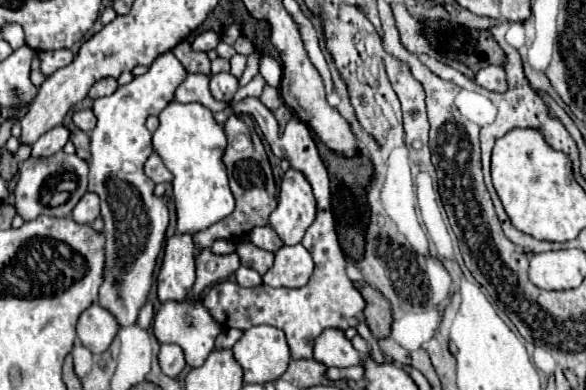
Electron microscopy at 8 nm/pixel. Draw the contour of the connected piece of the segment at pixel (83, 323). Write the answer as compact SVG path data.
M91 305L85 309L77 321L79 341L95 355L101 355L117 335L119 325L115 317L101 305Z

